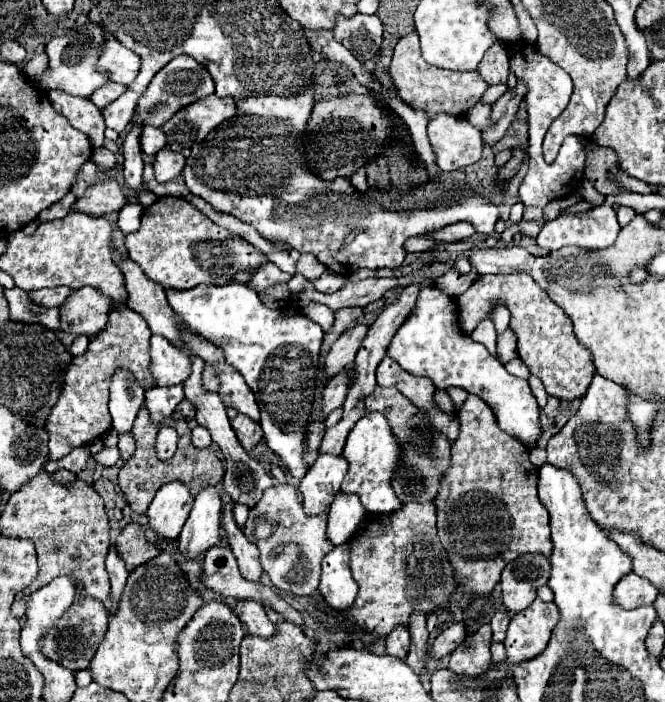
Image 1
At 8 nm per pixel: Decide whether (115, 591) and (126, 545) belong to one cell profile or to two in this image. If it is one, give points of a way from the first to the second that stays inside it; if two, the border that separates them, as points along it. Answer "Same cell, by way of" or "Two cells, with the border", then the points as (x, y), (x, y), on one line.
Two cells, with the border (113, 545), (116, 545), (116, 550), (120, 553), (120, 556), (123, 557), (123, 559), (125, 560), (125, 565), (127, 565), (129, 573)

